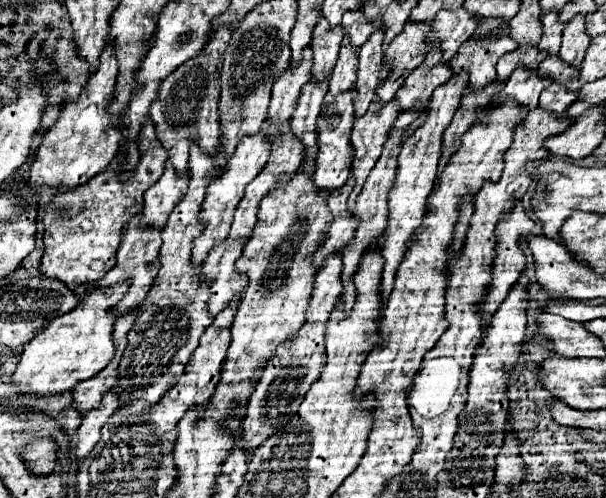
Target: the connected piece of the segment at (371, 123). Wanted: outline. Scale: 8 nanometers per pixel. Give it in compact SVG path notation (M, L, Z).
M396 99L392 101L374 101L370 103L370 109L354 121L352 129L352 147L354 147L354 161L352 161L352 175L356 177L354 191L348 197L348 209L352 211L354 201L370 173L370 169L376 165L382 145L388 137L388 131L394 123L394 119L400 113L400 103Z

